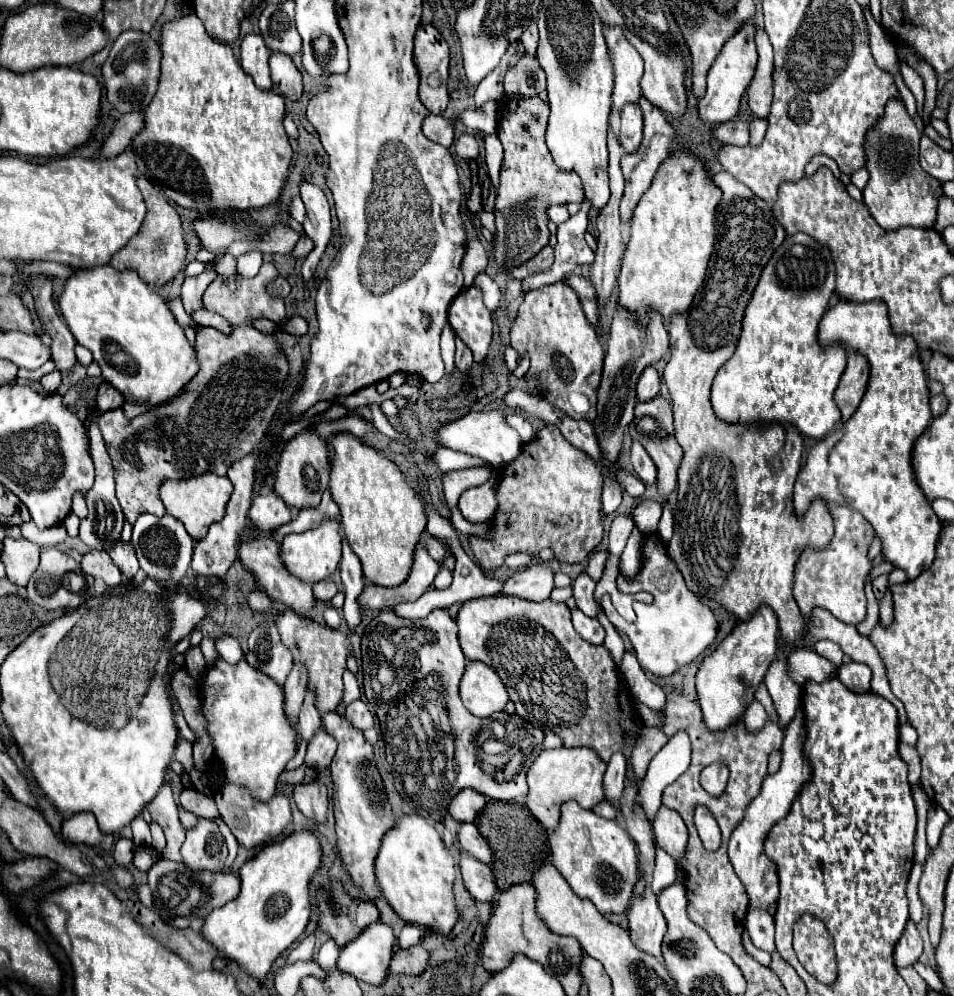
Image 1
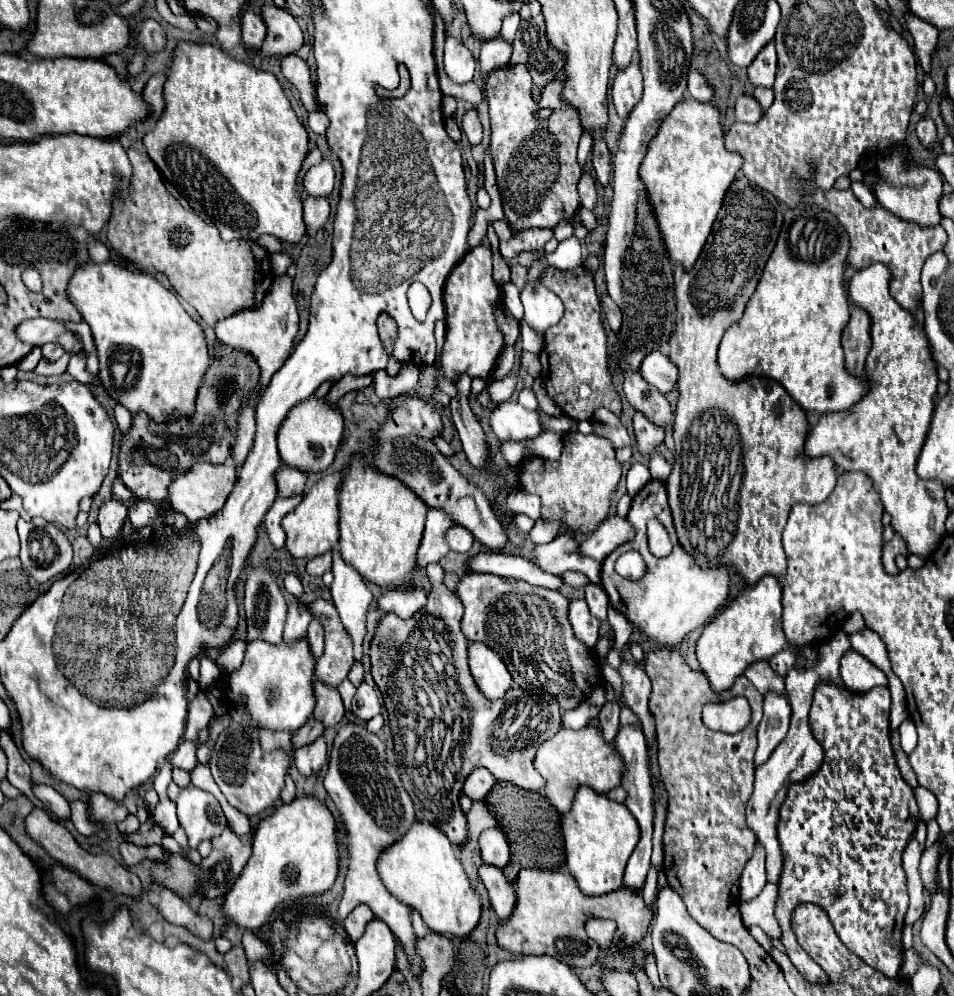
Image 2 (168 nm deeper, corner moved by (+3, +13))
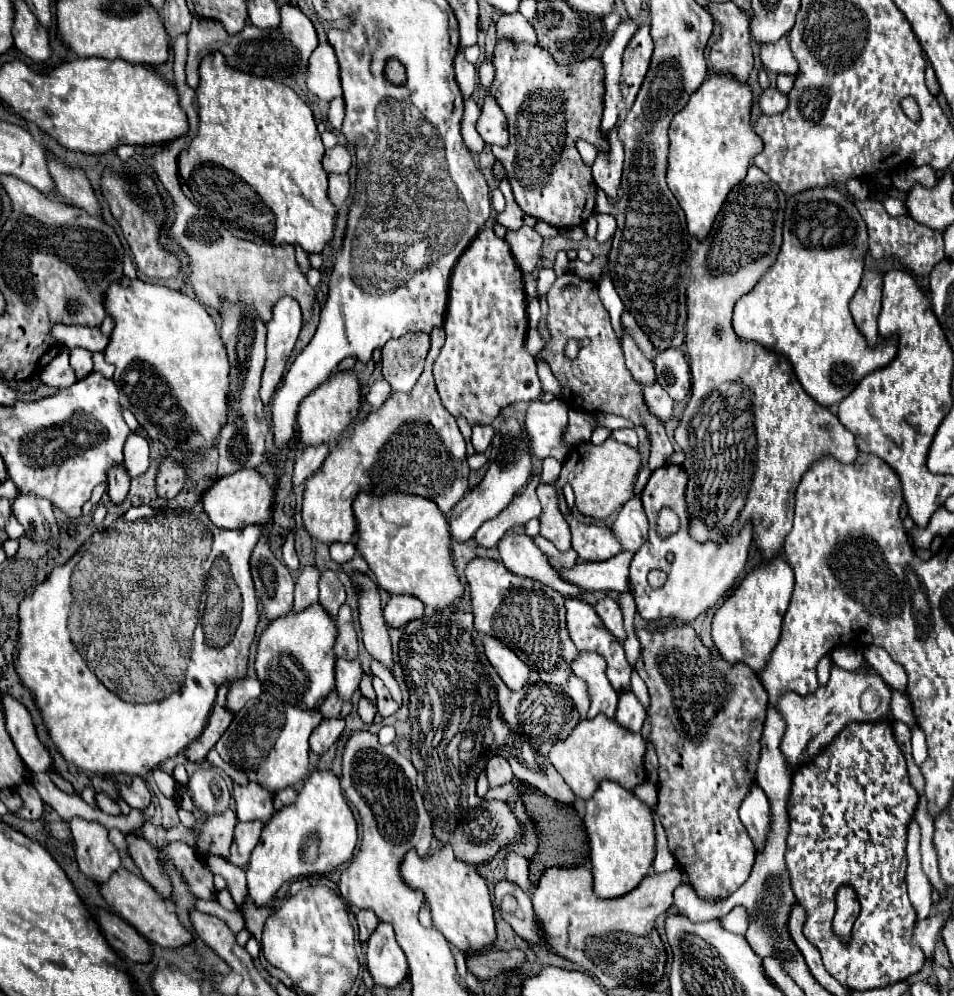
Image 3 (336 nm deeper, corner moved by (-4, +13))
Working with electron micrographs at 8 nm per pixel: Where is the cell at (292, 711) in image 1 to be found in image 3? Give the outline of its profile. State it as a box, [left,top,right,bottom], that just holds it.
[293,566,319,614]

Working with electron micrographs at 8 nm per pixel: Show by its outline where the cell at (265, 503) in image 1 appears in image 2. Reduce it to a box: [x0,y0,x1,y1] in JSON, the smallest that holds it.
[276,466,308,498]

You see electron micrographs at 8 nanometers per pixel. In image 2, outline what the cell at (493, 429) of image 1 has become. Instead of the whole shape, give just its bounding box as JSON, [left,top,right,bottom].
[490,402,542,442]

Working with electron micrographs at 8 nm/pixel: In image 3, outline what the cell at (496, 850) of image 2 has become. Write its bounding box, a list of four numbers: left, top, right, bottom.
[503,852,533,892]

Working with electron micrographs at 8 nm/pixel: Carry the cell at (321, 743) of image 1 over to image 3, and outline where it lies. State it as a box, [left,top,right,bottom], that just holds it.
[335,660,363,702]

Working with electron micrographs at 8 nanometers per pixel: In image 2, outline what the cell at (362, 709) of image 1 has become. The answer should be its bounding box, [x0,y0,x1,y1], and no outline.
[352,682,384,720]

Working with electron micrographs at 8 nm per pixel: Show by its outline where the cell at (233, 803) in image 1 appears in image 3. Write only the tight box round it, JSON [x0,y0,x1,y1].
[215,694,323,794]

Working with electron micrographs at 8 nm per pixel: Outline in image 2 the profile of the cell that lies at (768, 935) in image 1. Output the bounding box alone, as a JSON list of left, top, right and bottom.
[740,842,766,900]

